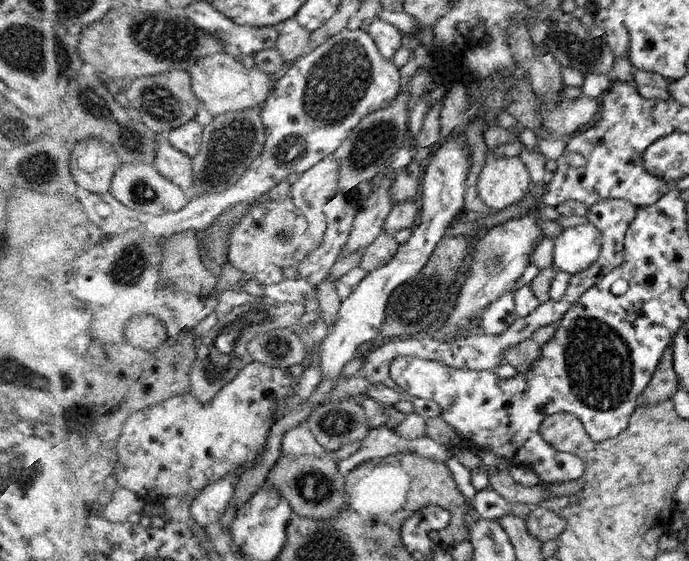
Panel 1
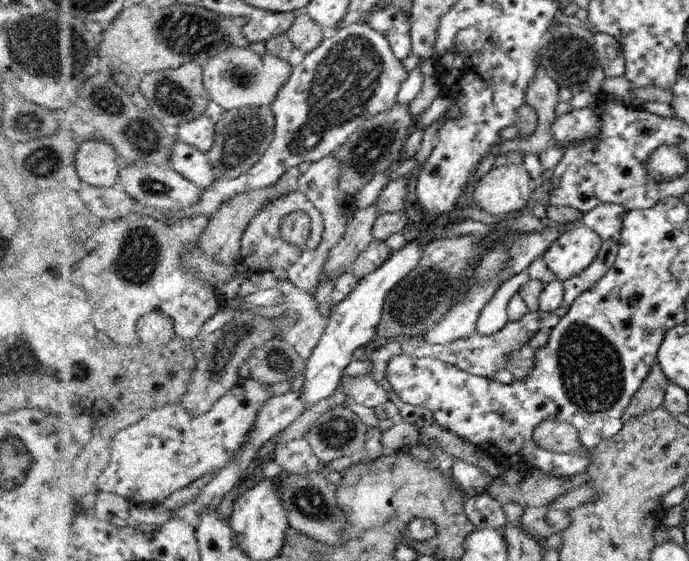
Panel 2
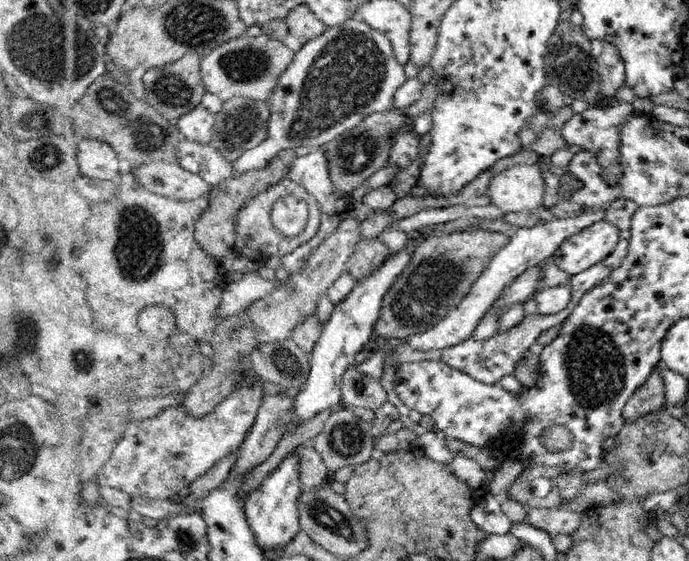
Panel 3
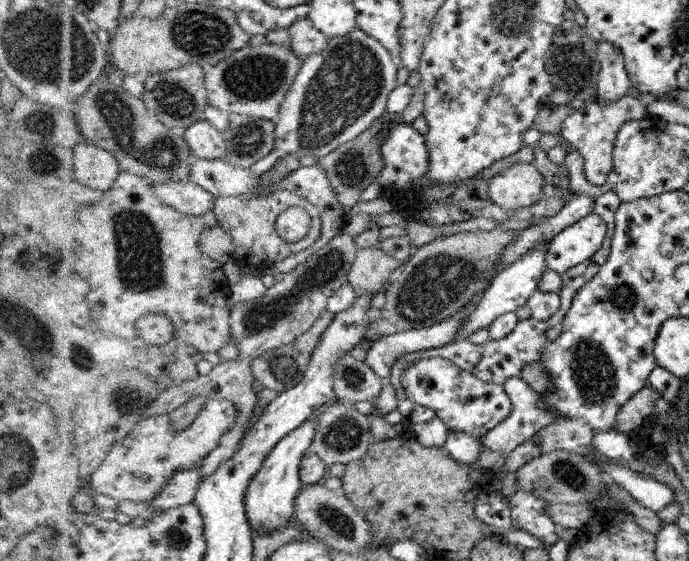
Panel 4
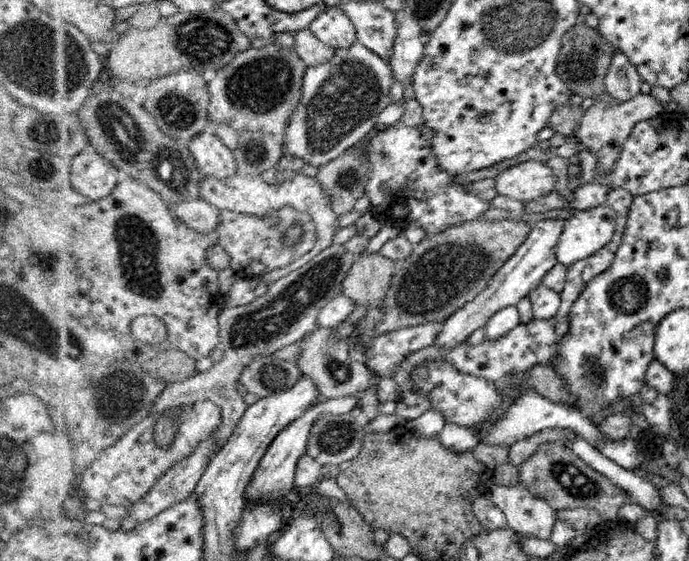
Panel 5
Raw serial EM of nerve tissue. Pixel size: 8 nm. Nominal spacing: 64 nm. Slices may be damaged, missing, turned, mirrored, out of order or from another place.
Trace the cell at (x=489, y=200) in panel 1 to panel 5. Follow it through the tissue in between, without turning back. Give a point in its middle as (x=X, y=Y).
(x=530, y=181)

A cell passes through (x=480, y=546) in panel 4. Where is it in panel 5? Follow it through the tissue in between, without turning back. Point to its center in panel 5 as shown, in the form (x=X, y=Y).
(x=492, y=560)

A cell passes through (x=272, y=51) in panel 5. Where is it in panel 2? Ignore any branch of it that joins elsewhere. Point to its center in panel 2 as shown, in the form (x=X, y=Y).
(x=240, y=78)

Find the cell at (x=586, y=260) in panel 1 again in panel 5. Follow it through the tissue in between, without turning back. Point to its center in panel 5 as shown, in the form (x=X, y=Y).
(x=588, y=231)

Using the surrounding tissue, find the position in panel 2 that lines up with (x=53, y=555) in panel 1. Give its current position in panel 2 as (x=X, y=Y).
(x=39, y=559)

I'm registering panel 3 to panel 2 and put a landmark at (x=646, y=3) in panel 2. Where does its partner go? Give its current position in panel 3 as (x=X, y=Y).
(x=641, y=7)

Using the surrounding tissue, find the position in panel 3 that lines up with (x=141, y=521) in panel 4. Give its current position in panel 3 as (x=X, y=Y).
(x=148, y=517)

